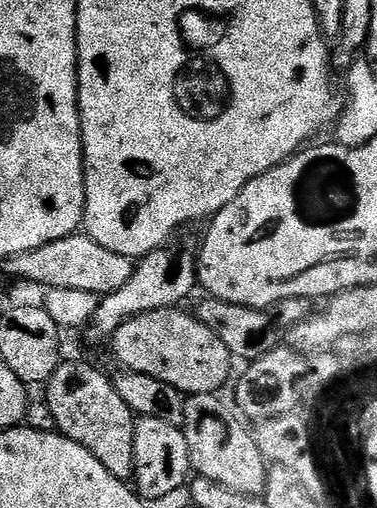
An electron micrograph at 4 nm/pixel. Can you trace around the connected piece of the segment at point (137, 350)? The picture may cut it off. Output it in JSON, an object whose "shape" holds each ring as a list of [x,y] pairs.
{"shape":[[[183,309],[138,315],[115,331],[113,342],[115,355],[126,370],[165,381],[187,397],[222,392],[231,375],[231,350],[200,319],[186,315]]]}

